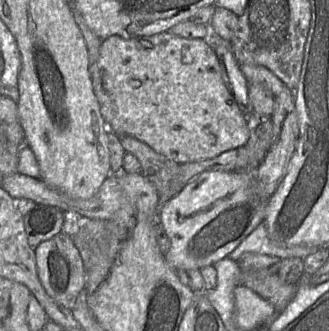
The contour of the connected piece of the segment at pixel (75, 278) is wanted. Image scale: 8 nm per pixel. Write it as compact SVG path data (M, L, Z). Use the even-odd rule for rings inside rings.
M62 232L34 250L38 277L46 293L60 306L72 310L79 293L86 289L86 270L72 237Z

